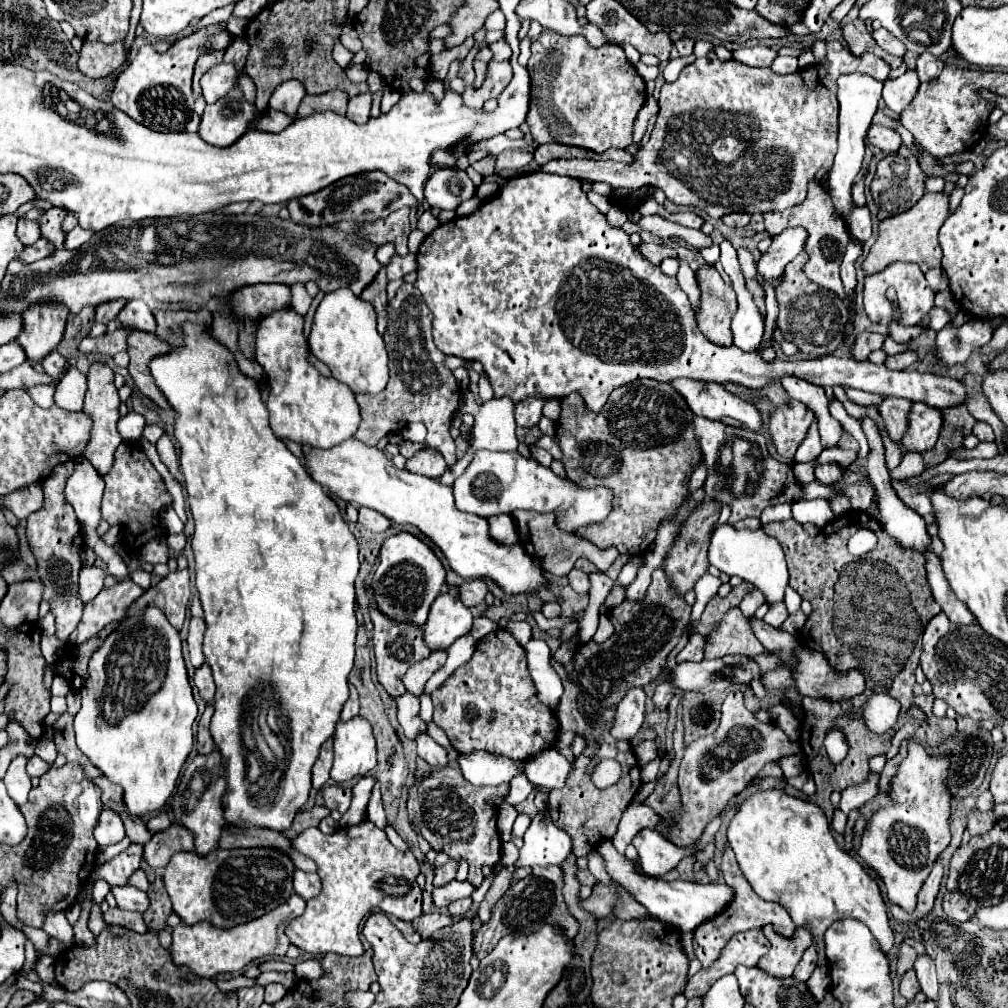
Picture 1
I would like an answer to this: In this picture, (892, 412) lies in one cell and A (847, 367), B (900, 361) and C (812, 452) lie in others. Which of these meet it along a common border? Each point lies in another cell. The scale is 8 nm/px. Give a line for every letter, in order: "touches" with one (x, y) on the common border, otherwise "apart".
A: touches (899, 398)
B: apart
C: apart

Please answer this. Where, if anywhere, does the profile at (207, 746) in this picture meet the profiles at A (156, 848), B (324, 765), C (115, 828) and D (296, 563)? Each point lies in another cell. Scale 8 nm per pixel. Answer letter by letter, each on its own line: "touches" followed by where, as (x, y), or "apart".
A: apart
B: apart
C: apart
D: touches (209, 727)

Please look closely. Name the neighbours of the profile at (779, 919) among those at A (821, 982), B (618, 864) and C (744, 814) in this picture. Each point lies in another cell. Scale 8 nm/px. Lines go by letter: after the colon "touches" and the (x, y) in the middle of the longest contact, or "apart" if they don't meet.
A: apart
B: touches (723, 908)
C: touches (756, 892)

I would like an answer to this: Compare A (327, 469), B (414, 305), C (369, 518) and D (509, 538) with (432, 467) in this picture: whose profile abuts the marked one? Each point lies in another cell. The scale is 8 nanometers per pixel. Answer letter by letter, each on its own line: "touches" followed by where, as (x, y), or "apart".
A: touches (420, 474)
B: touches (440, 454)
C: apart
D: apart

